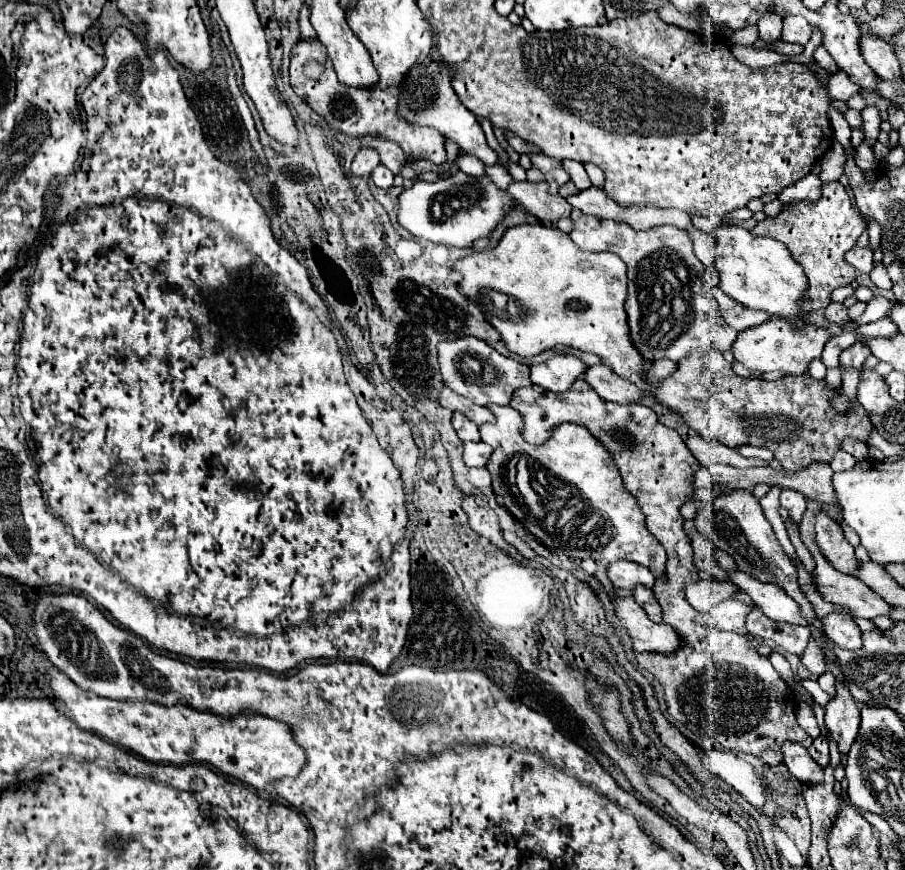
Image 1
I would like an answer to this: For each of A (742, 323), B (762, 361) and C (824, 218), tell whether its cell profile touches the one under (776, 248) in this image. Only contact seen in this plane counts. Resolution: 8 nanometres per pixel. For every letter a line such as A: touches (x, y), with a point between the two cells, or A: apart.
A: touches (743, 304)
B: touches (789, 322)
C: touches (792, 258)

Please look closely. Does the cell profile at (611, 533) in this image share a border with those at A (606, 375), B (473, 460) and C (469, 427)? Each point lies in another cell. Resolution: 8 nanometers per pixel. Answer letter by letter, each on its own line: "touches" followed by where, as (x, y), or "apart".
A: apart
B: touches (491, 450)
C: touches (479, 433)

